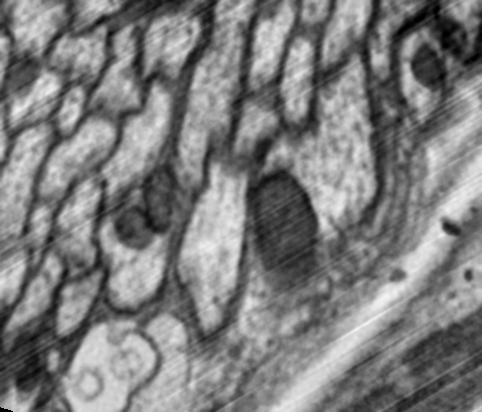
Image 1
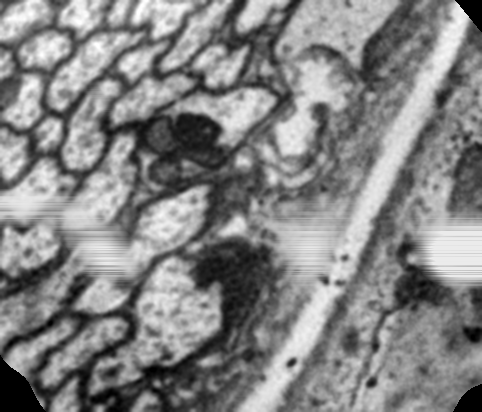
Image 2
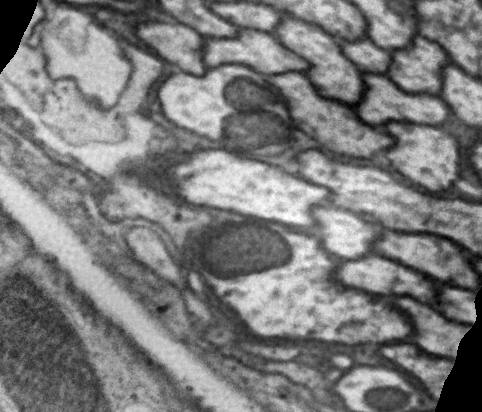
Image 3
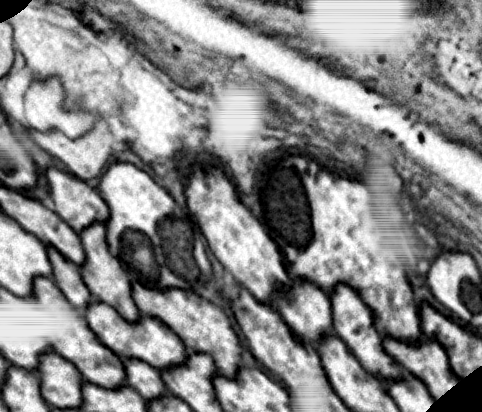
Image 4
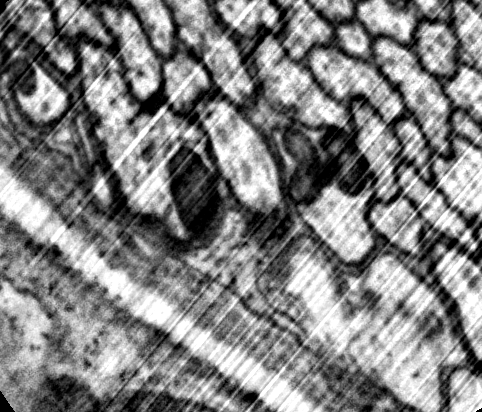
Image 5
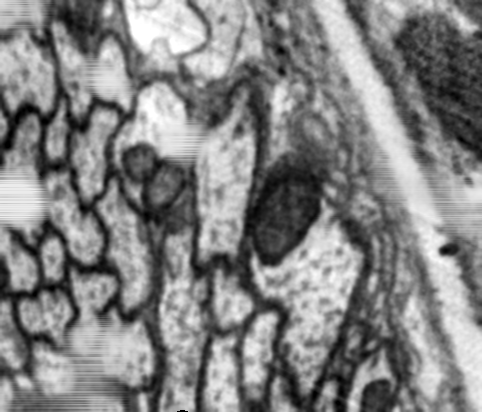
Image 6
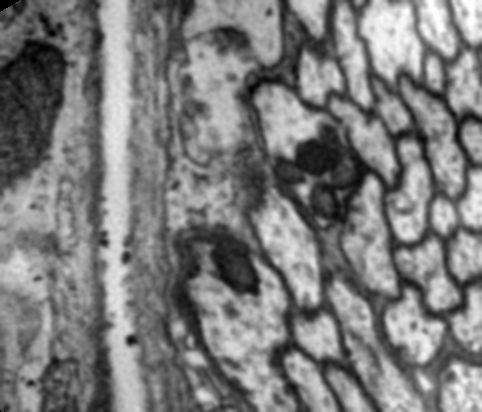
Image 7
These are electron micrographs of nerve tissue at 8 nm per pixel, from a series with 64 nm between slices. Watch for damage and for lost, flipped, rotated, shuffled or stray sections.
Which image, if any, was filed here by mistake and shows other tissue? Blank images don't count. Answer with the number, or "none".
none

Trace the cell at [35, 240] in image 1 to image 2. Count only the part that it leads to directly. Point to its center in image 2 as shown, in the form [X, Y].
[131, 66]

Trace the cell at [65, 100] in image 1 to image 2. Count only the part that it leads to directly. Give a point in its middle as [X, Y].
[48, 135]

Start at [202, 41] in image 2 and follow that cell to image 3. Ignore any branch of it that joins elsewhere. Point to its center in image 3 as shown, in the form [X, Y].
[176, 0]

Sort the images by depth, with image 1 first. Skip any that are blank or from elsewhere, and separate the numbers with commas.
1, 6, 3, 4, 5, 7, 2

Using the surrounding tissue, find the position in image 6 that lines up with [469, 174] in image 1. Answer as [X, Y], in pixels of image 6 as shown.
[451, 303]

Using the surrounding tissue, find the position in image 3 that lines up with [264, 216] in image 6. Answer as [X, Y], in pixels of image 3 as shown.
[241, 231]

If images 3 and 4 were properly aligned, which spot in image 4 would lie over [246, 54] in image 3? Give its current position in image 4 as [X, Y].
[98, 258]

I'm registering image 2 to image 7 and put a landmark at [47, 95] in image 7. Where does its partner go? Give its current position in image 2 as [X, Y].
[464, 191]

